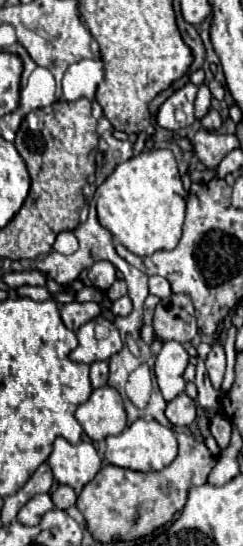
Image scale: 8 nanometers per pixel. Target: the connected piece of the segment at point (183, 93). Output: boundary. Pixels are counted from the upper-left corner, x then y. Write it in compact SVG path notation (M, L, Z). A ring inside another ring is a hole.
M185 84L181 90L177 90L173 96L169 96L157 114L157 124L165 130L181 130L195 122L193 116L193 102L197 96L195 84Z

